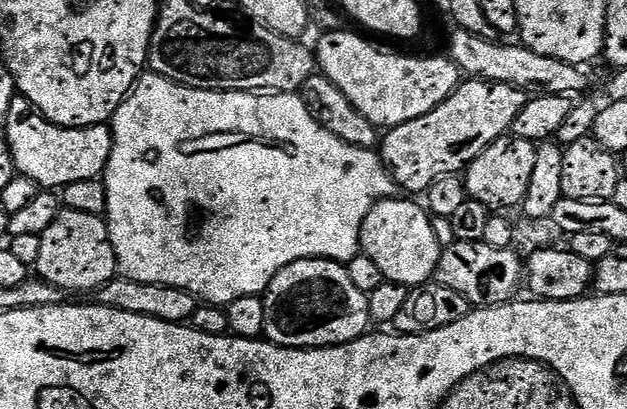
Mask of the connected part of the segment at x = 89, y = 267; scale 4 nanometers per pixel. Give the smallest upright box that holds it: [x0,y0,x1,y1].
[36,208,118,294]

